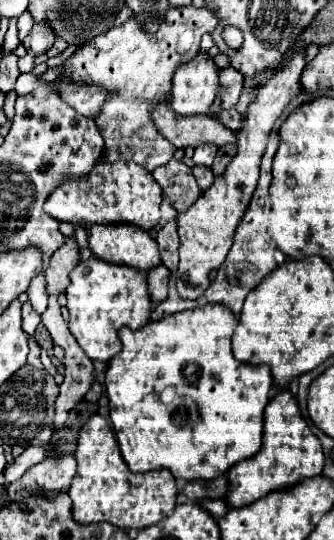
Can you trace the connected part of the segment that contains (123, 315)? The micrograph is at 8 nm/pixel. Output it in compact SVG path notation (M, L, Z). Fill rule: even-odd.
M98 256L80 260L70 272L70 286L66 288L68 310L70 310L70 332L92 360L108 362L120 352L118 330L128 326L138 330L150 322L152 300L148 296L148 284L142 272L126 268L124 264L108 264ZM104 348L104 350L102 350Z

